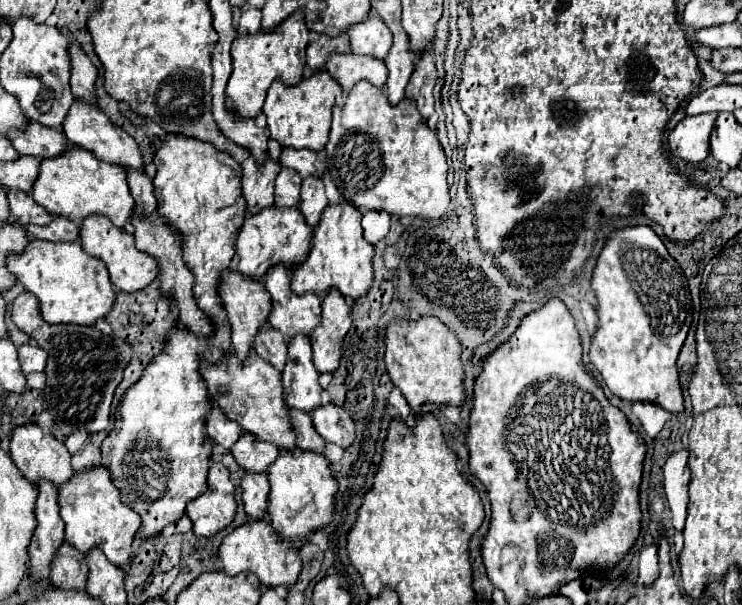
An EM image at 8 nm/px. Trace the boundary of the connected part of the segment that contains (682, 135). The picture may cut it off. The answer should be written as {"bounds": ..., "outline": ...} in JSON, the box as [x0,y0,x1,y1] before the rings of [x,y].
{"bounds":[669,114,717,164],"outline":[[[699,114],[683,118],[669,134],[669,148],[675,158],[697,164],[709,154],[709,134],[717,114]]]}

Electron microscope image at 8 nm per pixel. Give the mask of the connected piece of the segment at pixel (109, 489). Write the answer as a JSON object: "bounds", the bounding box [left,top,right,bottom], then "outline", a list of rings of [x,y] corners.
{"bounds":[59,466,141,566],"outline":[[[93,466],[81,472],[73,472],[65,484],[59,484],[59,506],[61,518],[65,522],[65,540],[71,540],[79,552],[87,552],[87,548],[97,544],[109,562],[121,566],[129,560],[129,548],[141,526],[141,516],[121,502],[109,468]]]}

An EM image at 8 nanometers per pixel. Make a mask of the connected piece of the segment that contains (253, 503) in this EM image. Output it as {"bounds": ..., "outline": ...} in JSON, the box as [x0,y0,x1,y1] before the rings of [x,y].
{"bounds":[239,468,267,518],"outline":[[[239,468],[243,474],[239,480],[239,488],[243,490],[241,498],[245,504],[245,512],[249,518],[263,518],[267,512],[267,474],[265,472],[249,472]]]}

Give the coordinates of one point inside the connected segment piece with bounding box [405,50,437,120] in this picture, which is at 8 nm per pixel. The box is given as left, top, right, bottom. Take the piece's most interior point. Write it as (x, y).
(420, 88)

